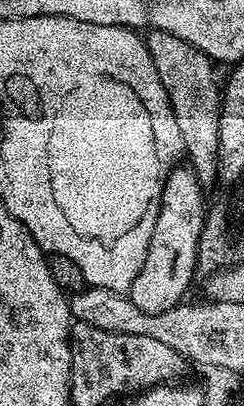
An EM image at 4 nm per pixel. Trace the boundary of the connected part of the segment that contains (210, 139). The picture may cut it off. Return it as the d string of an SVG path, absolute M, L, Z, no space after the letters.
M149 29L144 36L147 52L158 71L159 81L167 90L179 137L182 138L183 153L188 156L188 166L198 178L201 188L216 186L218 168L218 138L220 137L220 84L216 82L215 65L209 56L195 46L168 32Z

